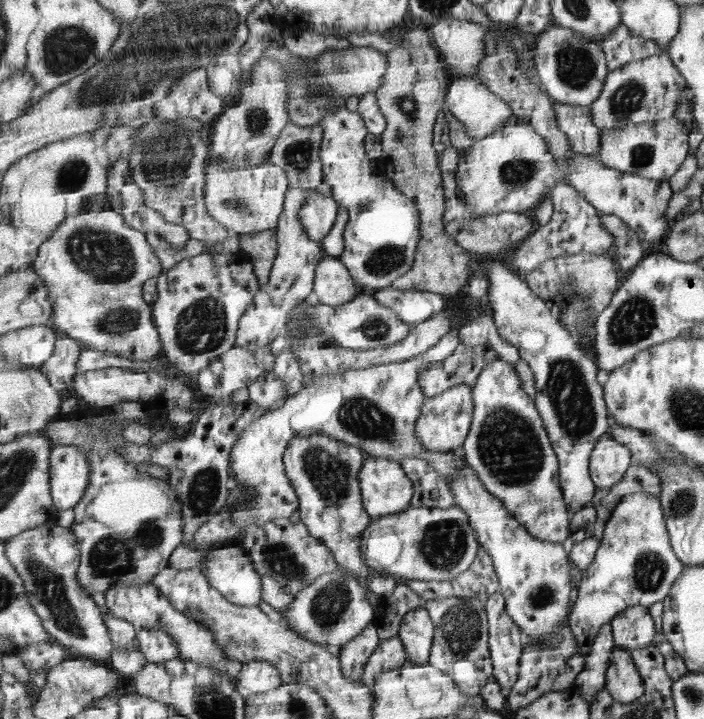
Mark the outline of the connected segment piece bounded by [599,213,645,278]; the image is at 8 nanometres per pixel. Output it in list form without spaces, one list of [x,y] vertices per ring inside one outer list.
[[[600,214],[606,230],[612,233],[616,239],[615,255],[617,264],[619,264],[620,272],[624,277],[639,265],[643,254],[643,246],[641,246],[641,238],[639,234],[632,230],[619,216],[615,214]]]

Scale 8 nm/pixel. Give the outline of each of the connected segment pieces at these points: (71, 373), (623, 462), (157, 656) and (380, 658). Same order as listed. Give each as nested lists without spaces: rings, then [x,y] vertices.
[[[60,336],[54,353],[41,368],[50,378],[51,384],[63,394],[63,398],[73,390],[75,375],[79,370],[79,358],[84,350],[85,346],[82,342]]]
[[[610,434],[603,435],[591,456],[590,473],[594,483],[607,489],[619,484],[632,464],[631,455],[629,447],[616,442]]]
[[[140,629],[138,631],[140,651],[151,663],[176,660],[181,655],[179,643],[167,631],[161,629]]]
[[[399,637],[381,640],[364,673],[366,686],[374,688],[375,678],[379,674],[390,672],[407,661],[408,653]]]

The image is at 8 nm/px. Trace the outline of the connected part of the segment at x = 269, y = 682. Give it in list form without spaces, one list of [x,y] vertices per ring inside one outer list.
[[[252,661],[245,663],[239,672],[237,685],[249,694],[259,694],[279,688],[282,681],[279,672],[266,661]]]

